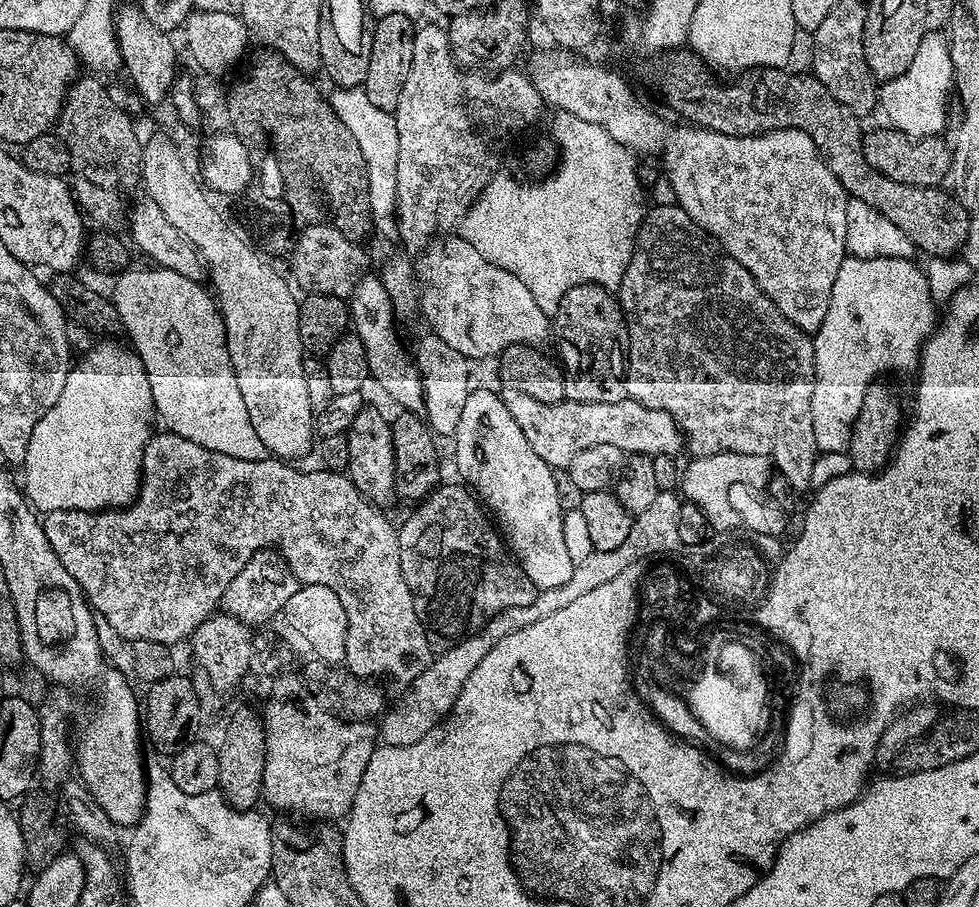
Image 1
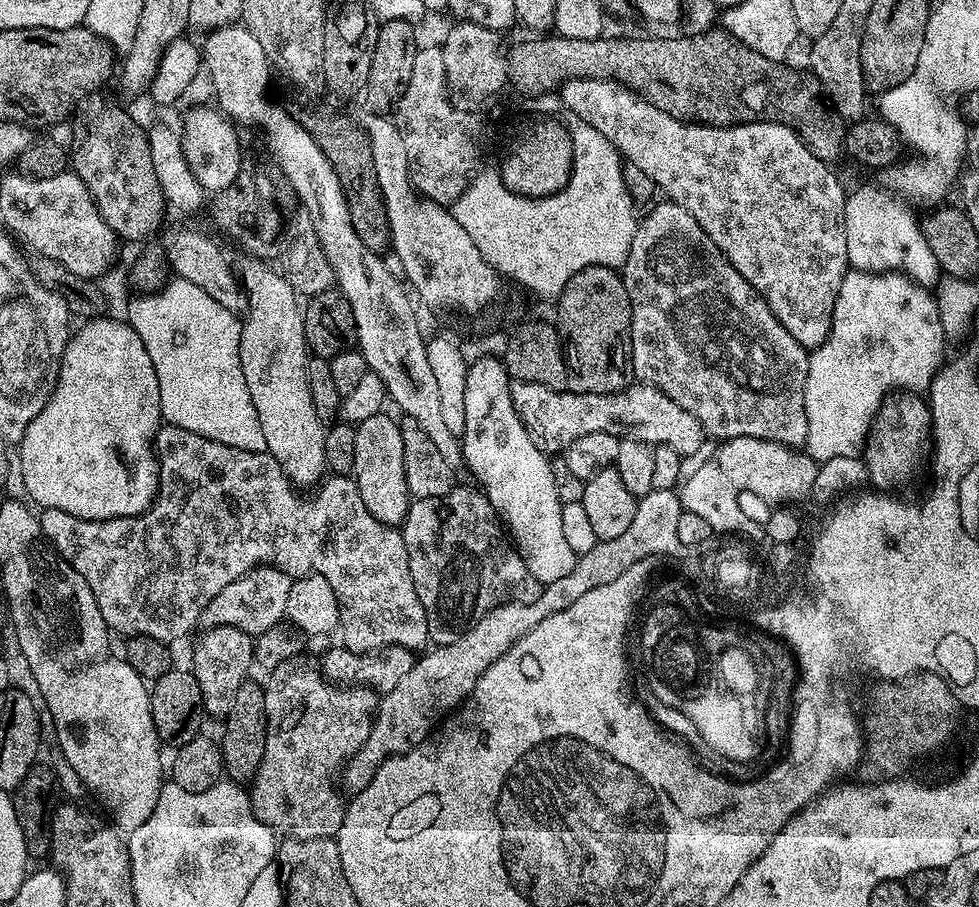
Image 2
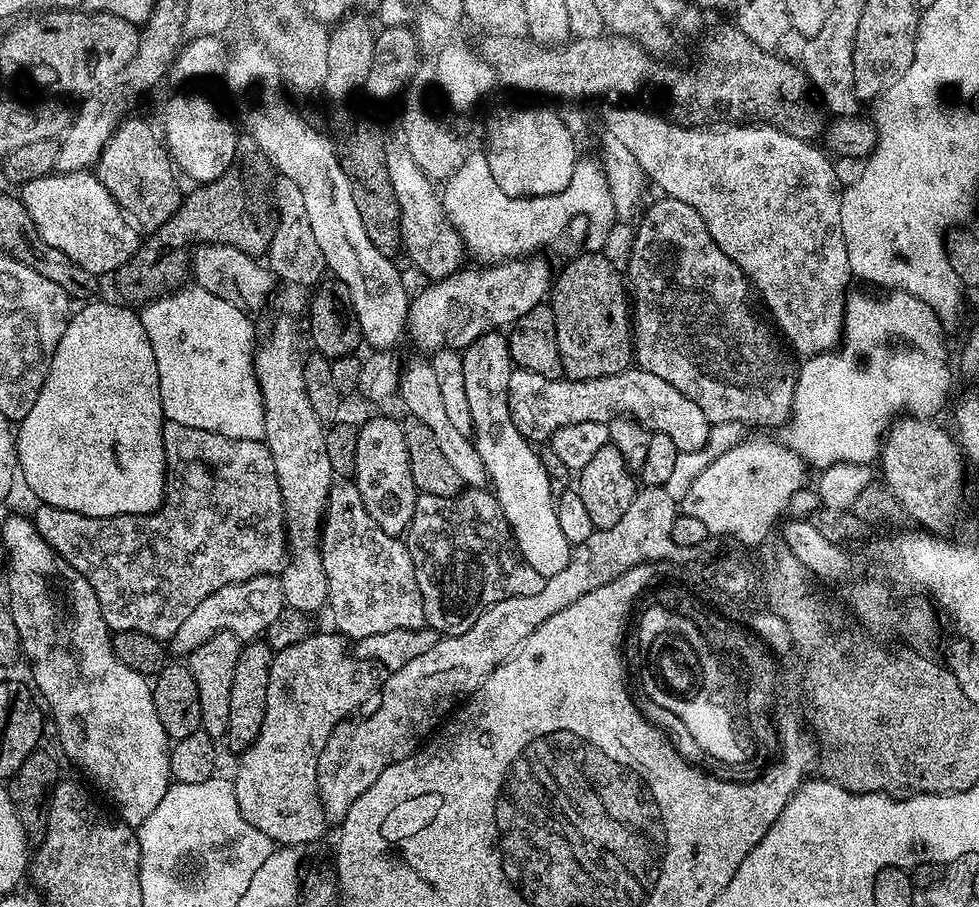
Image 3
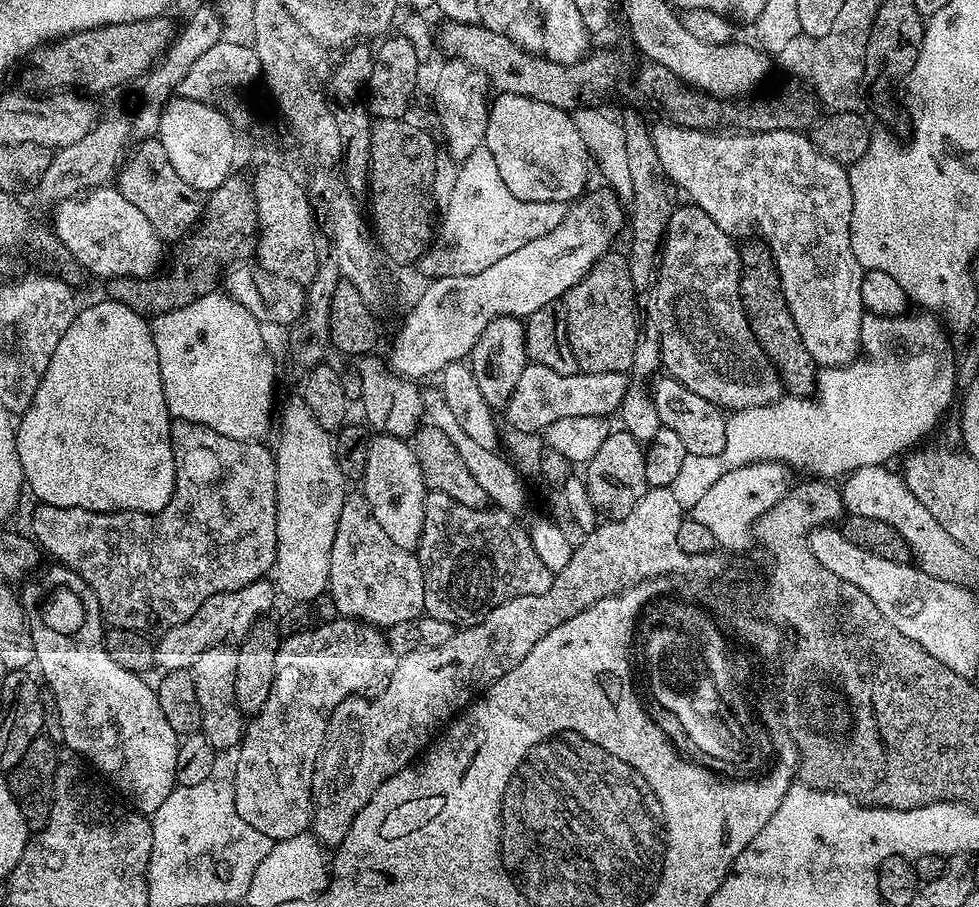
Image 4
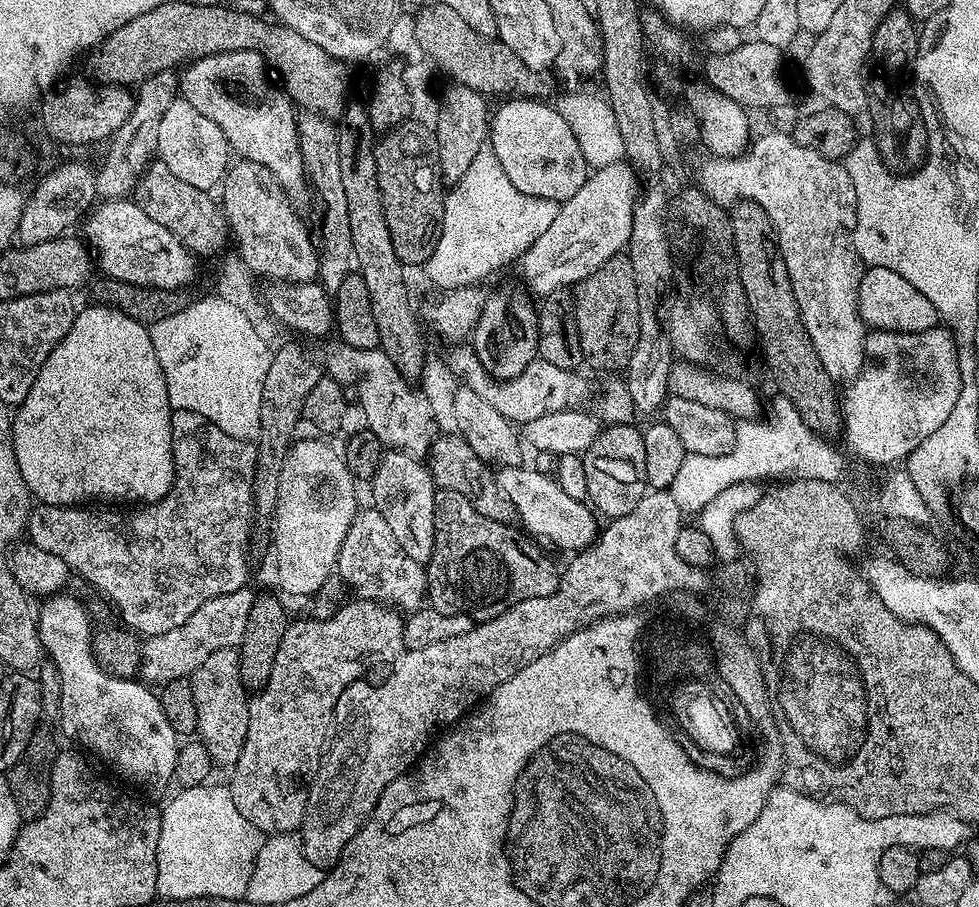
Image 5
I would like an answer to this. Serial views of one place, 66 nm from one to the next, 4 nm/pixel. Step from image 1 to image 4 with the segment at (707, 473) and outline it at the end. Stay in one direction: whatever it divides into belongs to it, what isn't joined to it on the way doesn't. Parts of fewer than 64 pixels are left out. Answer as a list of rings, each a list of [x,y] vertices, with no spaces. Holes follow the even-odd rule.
[[[759,460],[756,464],[747,464],[730,470],[722,474],[722,478],[718,478],[718,482],[714,482],[714,486],[710,486],[706,494],[702,494],[702,498],[698,498],[698,502],[690,510],[691,519],[702,522],[702,526],[707,526],[721,549],[732,552],[747,549],[754,540],[756,520],[762,518],[762,514],[766,514],[766,510],[770,510],[788,492],[790,487],[788,475],[789,469],[774,460]]]

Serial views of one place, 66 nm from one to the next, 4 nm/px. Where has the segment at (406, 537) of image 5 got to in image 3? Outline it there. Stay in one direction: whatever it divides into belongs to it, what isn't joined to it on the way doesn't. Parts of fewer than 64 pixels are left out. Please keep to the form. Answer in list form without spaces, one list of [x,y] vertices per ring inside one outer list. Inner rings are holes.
[[[372,416],[358,428],[358,455],[354,483],[358,486],[358,494],[362,494],[362,502],[386,530],[386,534],[400,538],[407,533],[410,522],[414,518],[417,491],[414,478],[410,474],[410,454],[406,450],[403,423],[388,416]]]

